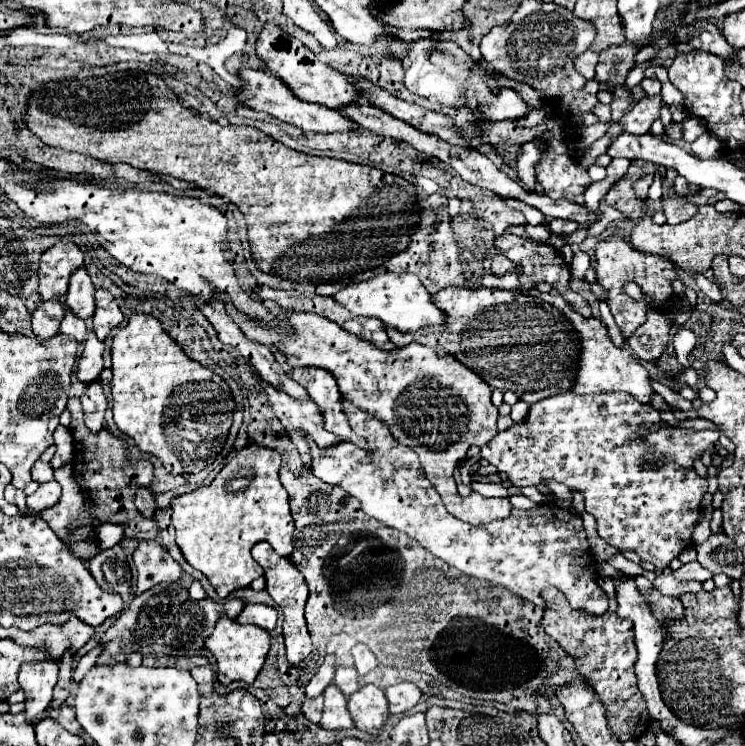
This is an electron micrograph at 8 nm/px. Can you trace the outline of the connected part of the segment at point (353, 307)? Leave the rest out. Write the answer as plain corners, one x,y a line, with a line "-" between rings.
382,274
336,292
334,300
340,302
354,316
378,318
398,332
418,332
428,326
442,328
442,324
446,324
446,312
434,306
432,296
426,292
424,284
414,274

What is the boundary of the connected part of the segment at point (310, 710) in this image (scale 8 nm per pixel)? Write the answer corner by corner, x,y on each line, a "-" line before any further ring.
318,696
316,700
310,700
306,698
304,704
302,704
302,712
308,720
312,722
320,722
320,714
322,714
322,696

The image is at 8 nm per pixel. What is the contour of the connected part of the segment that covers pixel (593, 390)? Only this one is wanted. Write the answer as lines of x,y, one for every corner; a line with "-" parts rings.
562,302
560,310
568,316
568,320
574,324
574,328
580,334
582,340
582,356
580,356
580,370
578,370
578,378
576,384
572,388
574,394
600,394
600,392
628,392
632,394
636,400
650,404
654,398
654,388
652,388
652,380
648,370
642,366
640,360
636,360
628,350
622,350
618,346
614,346
614,342
608,336
606,326
590,316
578,316
578,312
570,310
566,302

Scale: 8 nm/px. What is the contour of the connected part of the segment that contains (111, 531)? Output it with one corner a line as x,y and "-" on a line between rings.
98,520
96,538
100,540
100,548
106,550
106,548
112,548
112,546
120,544
122,538
124,538
124,532
122,532
120,524
110,524
110,522
100,522

